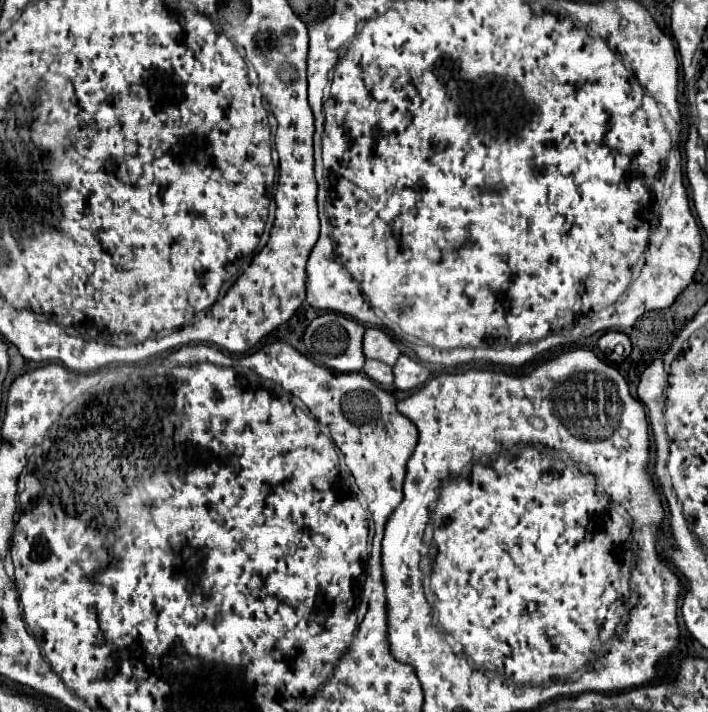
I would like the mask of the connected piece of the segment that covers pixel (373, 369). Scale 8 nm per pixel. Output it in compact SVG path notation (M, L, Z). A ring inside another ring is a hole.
M367 360L363 366L363 374L379 384L383 384L385 388L393 386L393 370L391 366L379 362L379 360Z

